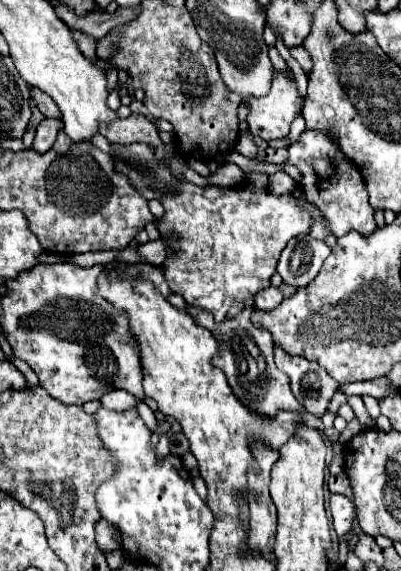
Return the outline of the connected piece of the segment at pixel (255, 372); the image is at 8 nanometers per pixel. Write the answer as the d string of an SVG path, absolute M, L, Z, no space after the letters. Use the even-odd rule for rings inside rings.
M243 307L237 313L237 317L221 321L221 325L217 325L217 327L209 327L209 331L215 335L215 339L219 343L219 353L213 357L213 363L215 363L215 367L223 369L231 389L247 407L261 411L265 415L275 415L279 409L299 413L299 411L303 411L303 407L299 405L299 401L295 401L295 397L289 389L287 375L281 373L277 369L277 365L273 363L273 345L265 345L265 343L273 343L273 337L271 337L271 333L267 333L267 329L259 329L251 321L253 311L255 311L253 307ZM267 351L271 351L269 357L265 357Z

